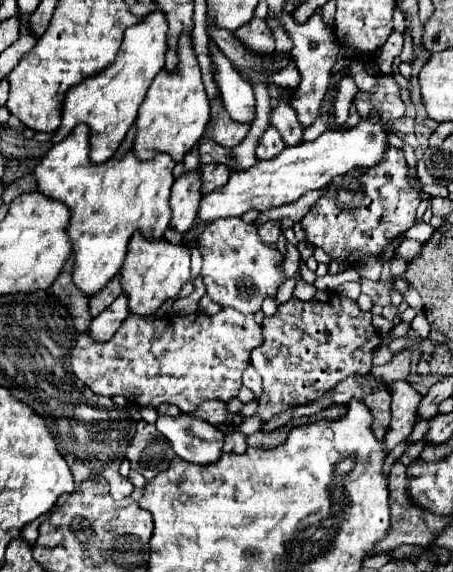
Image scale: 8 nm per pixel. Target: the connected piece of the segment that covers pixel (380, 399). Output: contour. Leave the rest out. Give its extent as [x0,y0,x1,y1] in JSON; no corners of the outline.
[363,387,391,437]

